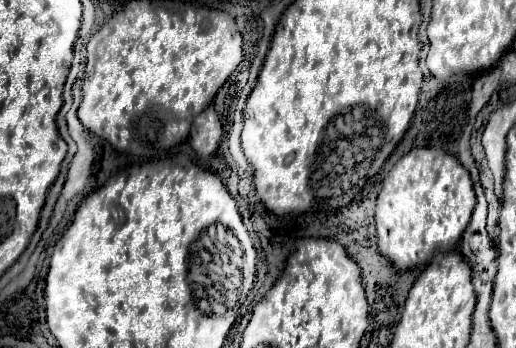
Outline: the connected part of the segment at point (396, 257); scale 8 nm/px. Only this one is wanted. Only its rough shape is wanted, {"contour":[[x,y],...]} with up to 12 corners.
{"contour":[[442,148],[382,182],[380,252],[398,268],[456,248],[476,196]]}

